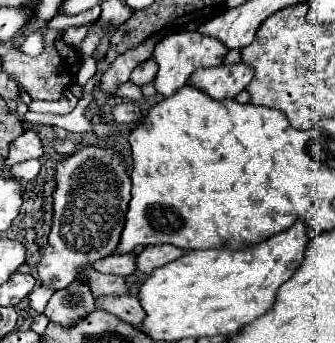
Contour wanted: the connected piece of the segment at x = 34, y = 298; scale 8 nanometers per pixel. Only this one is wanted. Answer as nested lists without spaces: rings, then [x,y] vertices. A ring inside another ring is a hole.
[[[40,285],[40,287],[36,287],[30,295],[28,295],[28,303],[30,303],[30,307],[32,309],[36,309],[38,313],[42,313],[44,311],[44,307],[46,307],[46,301],[50,299],[50,295],[54,293],[54,289],[52,287],[44,287],[44,285]]]

